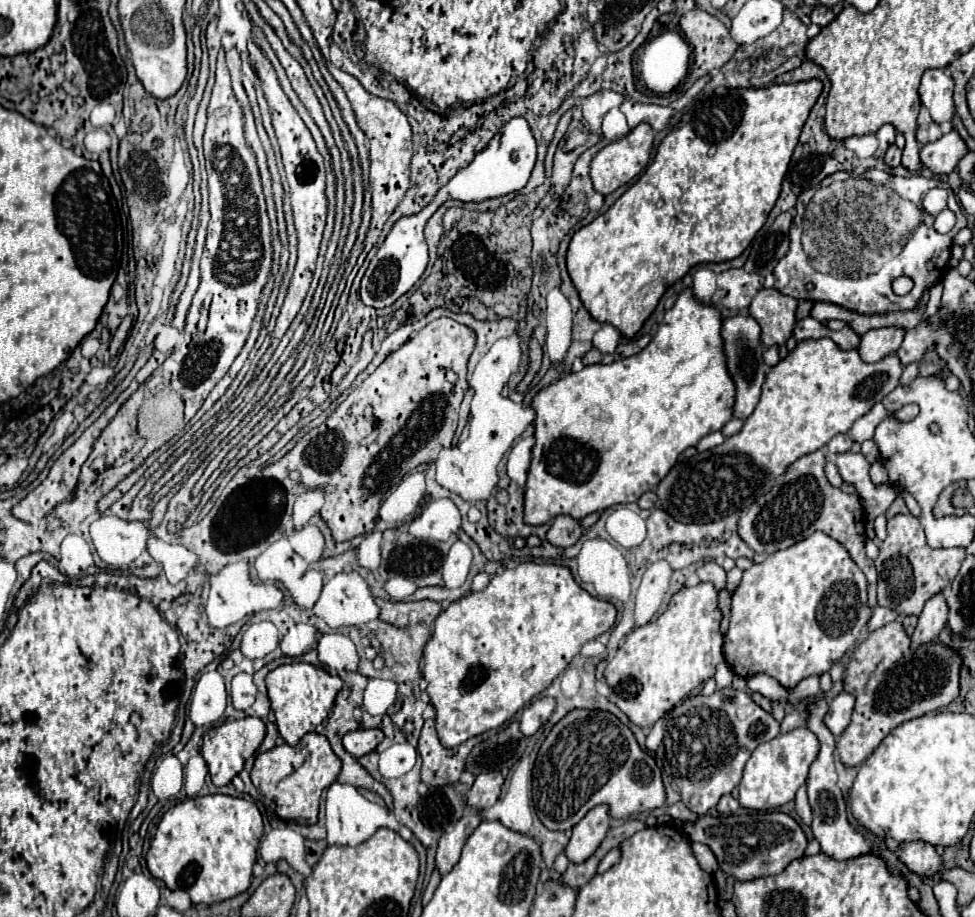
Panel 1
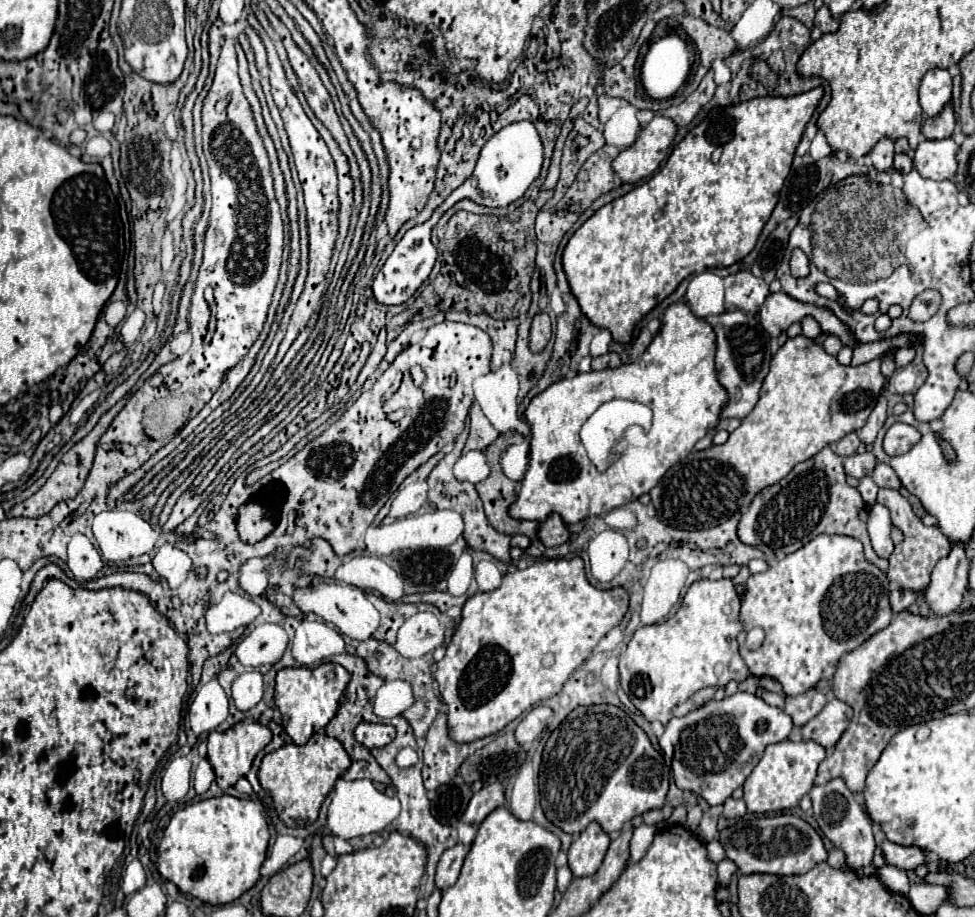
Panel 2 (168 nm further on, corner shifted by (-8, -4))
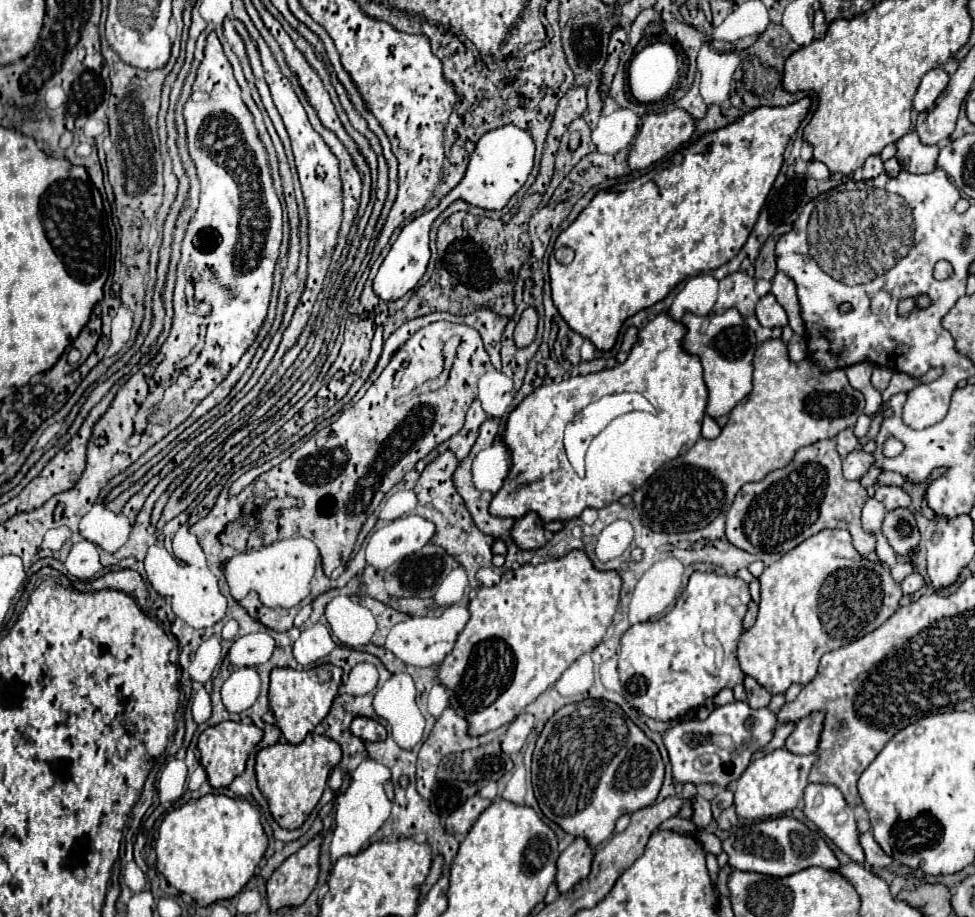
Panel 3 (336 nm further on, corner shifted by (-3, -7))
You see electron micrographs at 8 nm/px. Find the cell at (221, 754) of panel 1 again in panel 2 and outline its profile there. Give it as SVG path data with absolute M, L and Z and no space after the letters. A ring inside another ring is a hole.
M242 721L242 723L236 723L234 727L230 727L228 731L224 733L218 733L218 731L212 731L210 737L208 737L208 761L216 773L216 783L220 789L228 789L232 785L236 785L238 779L242 779L250 767L252 767L252 761L254 757L272 741L272 731L258 723L258 721Z

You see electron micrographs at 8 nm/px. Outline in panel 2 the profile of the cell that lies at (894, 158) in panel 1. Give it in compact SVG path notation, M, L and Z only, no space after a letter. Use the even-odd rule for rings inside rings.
M904 153L896 155L896 157L894 157L894 169L900 171L900 173L910 173L910 171L914 169L912 157L910 157L910 155L904 155Z

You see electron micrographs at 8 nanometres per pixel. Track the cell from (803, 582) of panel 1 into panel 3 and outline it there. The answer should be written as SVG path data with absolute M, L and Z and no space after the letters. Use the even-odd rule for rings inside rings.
M825 528L809 536L805 542L781 556L775 564L767 566L759 576L759 582L759 614L753 628L741 636L739 662L741 670L755 678L771 694L783 694L791 684L809 684L817 674L817 664L825 652L847 646L849 642L879 628L889 616L893 616L903 596L901 586L893 580L889 568L881 562L863 558L855 550L851 534L843 528Z

